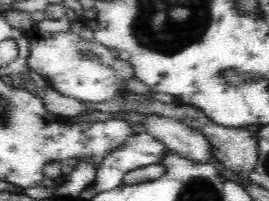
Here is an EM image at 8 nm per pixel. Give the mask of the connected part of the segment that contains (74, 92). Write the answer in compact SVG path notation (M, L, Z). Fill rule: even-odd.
M72 31L57 32L53 34L41 35L30 33L31 51L27 58L27 65L38 74L42 75L46 81L50 81L52 86L64 94L72 96L82 102L106 102L114 98L116 92L124 92L124 82L134 78L134 67L130 61L124 61L120 54L114 54L110 48L105 47L95 38L86 41ZM82 51L97 54L97 58L83 57Z

